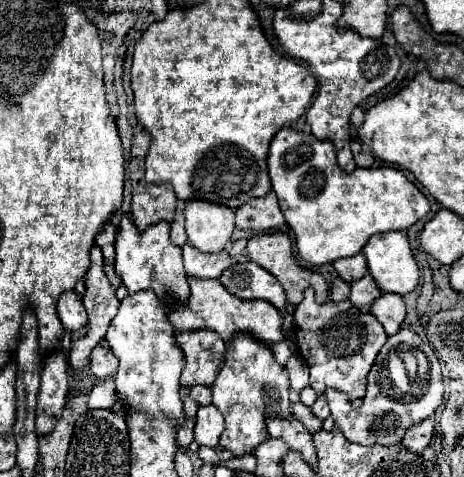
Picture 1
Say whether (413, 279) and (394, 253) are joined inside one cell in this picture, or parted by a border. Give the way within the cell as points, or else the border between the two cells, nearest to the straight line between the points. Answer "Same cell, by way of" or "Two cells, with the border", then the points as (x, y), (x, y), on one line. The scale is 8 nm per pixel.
Same cell, by way of (405, 258)

